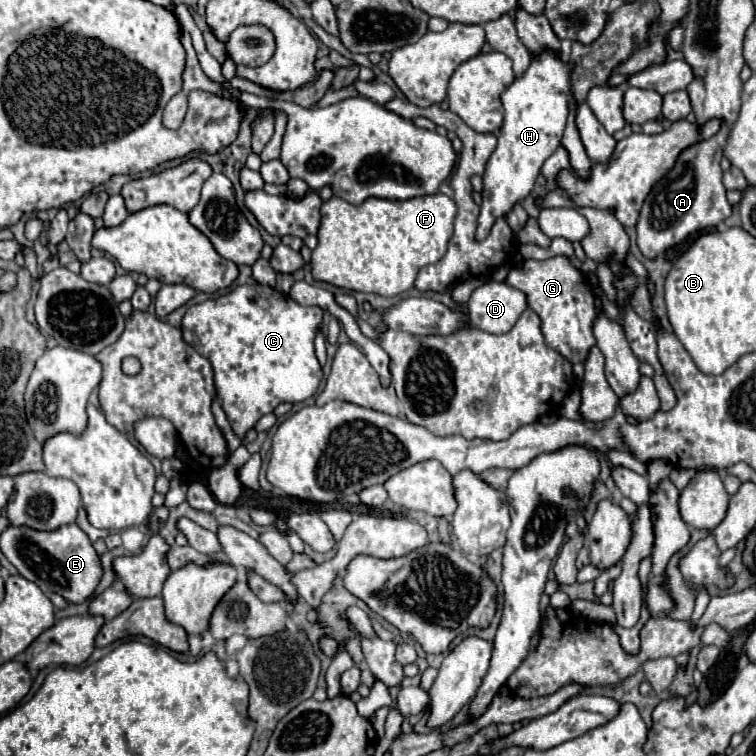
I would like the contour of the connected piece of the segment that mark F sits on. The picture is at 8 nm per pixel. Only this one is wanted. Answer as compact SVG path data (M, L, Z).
M436 193L414 197L406 201L370 197L360 205L350 205L340 197L322 203L322 225L318 229L318 247L312 251L312 277L348 291L375 293L382 297L396 297L414 287L416 275L422 267L436 263L446 253L452 237L456 205L450 197Z

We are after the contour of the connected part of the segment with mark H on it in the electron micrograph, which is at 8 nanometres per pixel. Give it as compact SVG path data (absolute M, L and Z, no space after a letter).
M542 53L540 57L534 57L528 71L502 93L504 123L500 127L498 145L482 175L484 189L476 229L478 241L488 237L496 219L506 217L516 203L532 193L542 163L560 147L568 117L568 101L572 97L570 69L572 67L554 53Z

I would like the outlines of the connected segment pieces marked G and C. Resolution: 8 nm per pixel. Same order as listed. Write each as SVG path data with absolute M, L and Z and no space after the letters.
M550 257L546 261L526 259L520 267L508 273L506 283L526 293L528 307L540 315L542 333L554 351L558 351L572 365L584 363L588 359L590 349L596 345L592 325L596 321L598 309L586 275L574 269L566 257Z
M254 283L240 285L218 299L192 305L180 329L184 341L212 363L216 399L232 431L244 439L256 421L272 413L280 403L298 403L316 393L322 369L314 355L314 337L320 325L320 307L298 305L288 295Z

